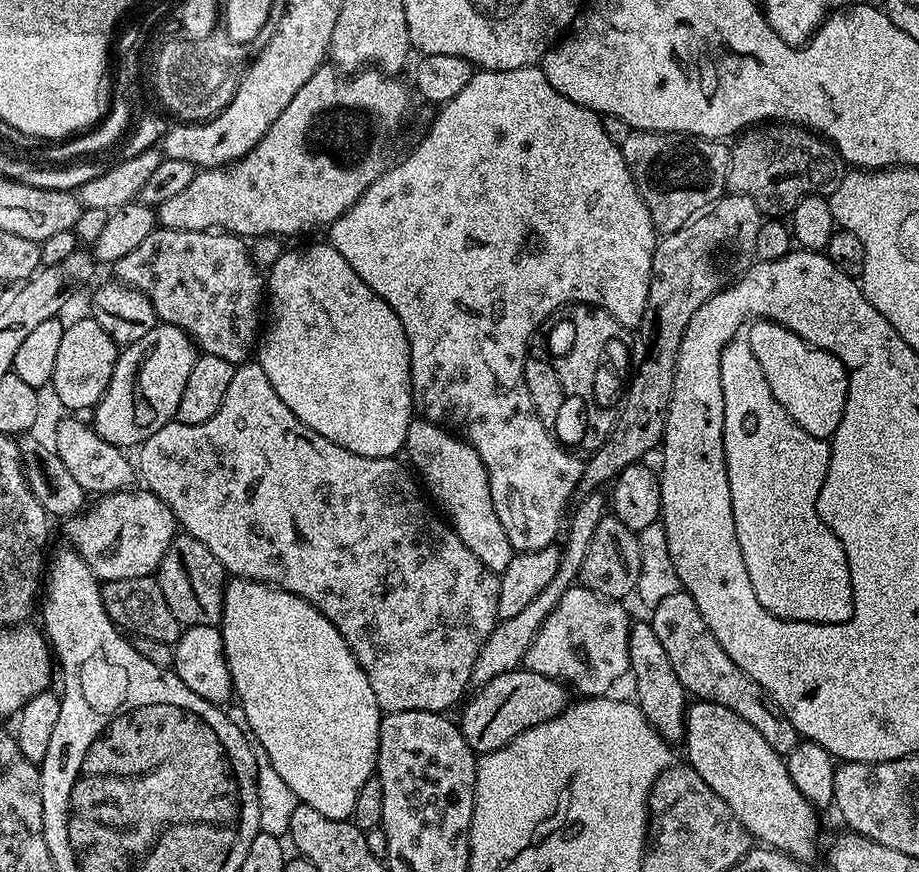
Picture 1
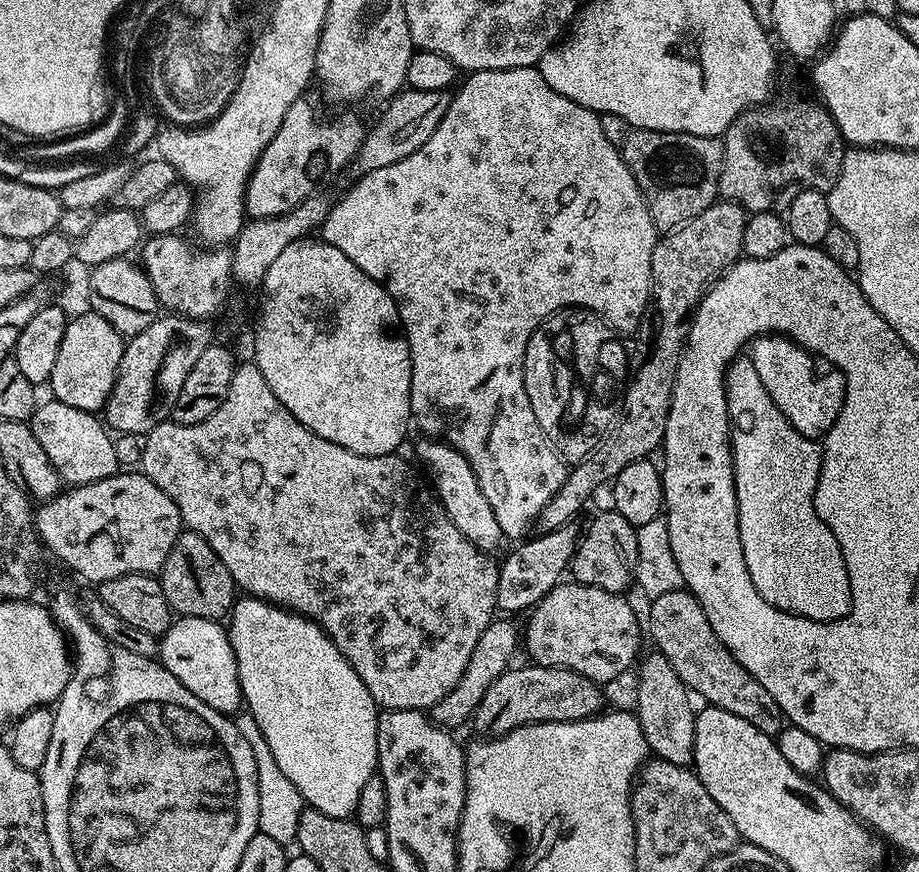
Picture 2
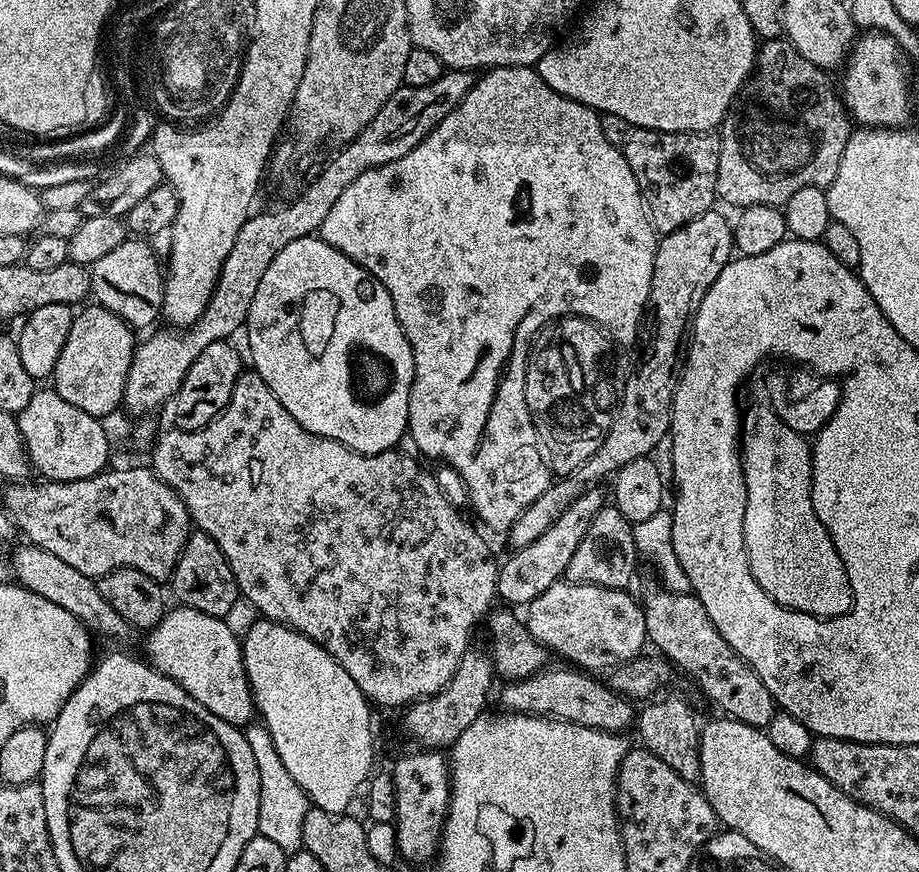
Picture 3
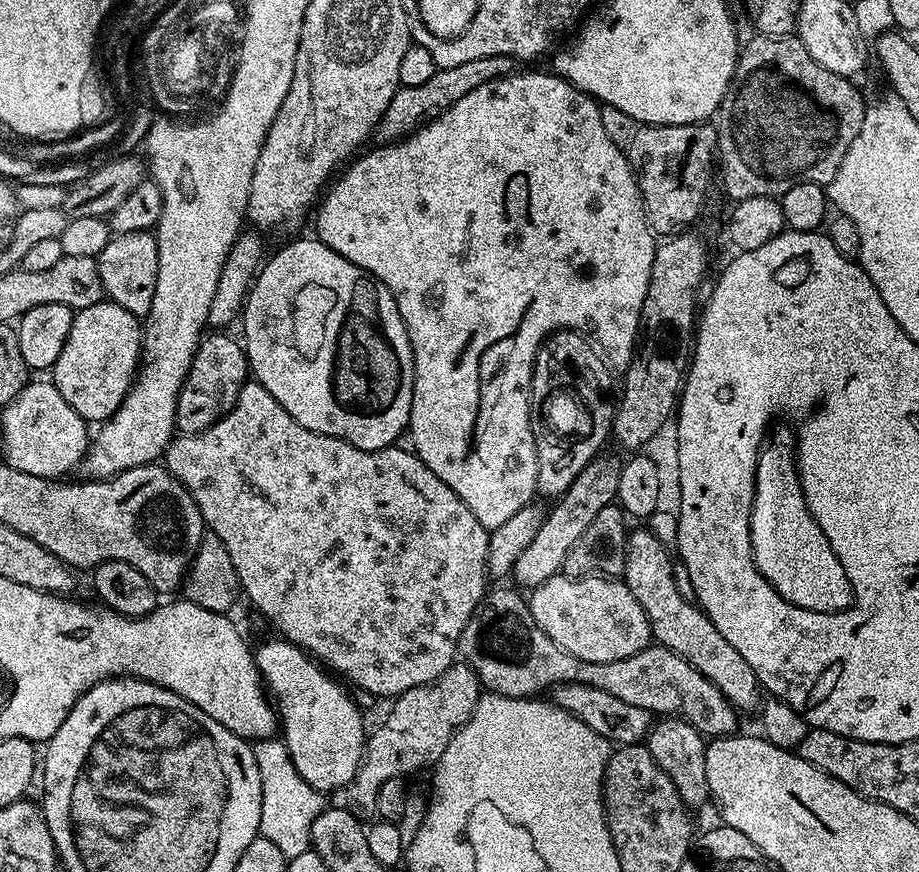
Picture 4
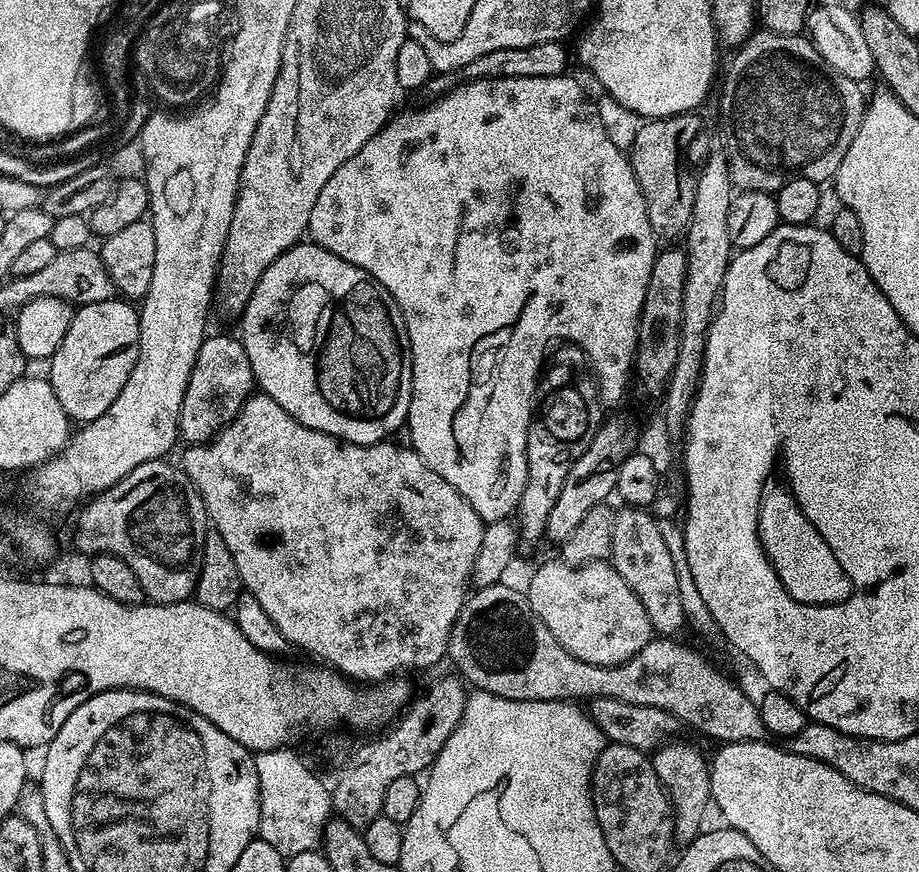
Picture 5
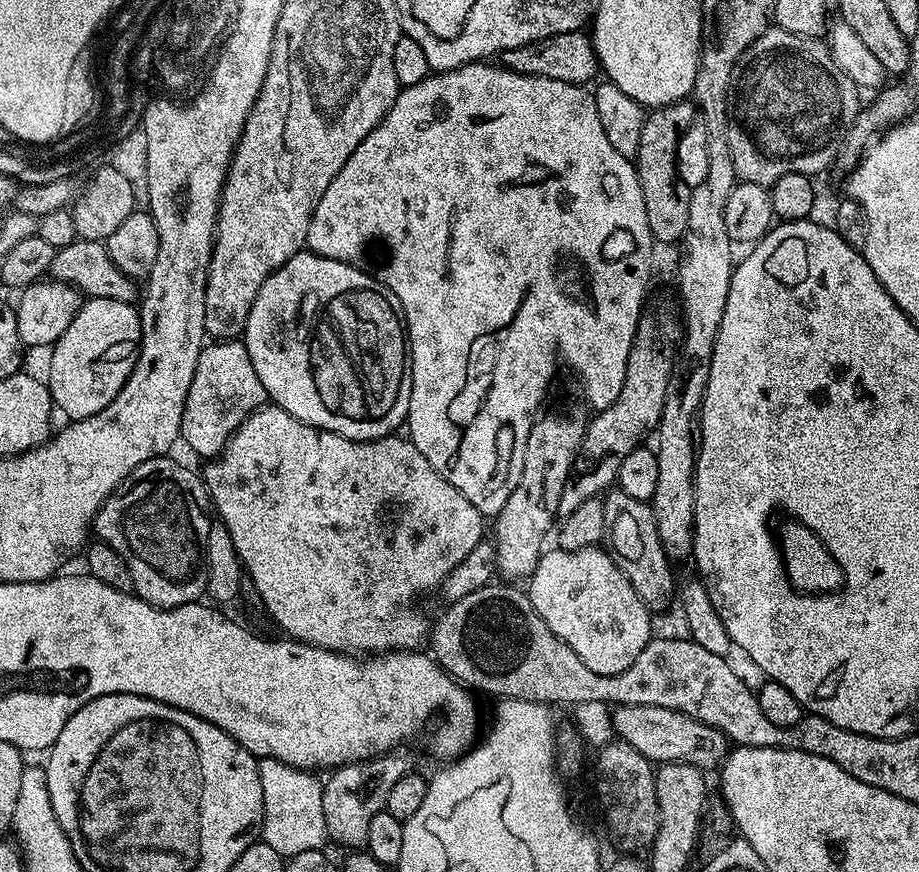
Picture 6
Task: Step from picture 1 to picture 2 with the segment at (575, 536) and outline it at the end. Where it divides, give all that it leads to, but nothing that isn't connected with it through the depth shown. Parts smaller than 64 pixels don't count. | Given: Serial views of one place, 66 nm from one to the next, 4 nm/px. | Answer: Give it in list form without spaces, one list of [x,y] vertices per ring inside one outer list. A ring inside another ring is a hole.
[[[496,618],[490,626],[486,626],[482,638],[478,638],[478,646],[474,646],[474,654],[470,654],[470,662],[462,678],[458,678],[458,686],[454,686],[454,690],[450,690],[450,694],[442,698],[442,702],[431,709],[431,719],[439,727],[456,730],[459,724],[464,724],[467,720],[469,723],[475,717],[482,698],[486,698],[486,690],[490,690],[493,682],[503,672],[508,671],[513,663],[512,655],[516,652],[516,643],[519,645],[522,640],[521,629],[519,627],[516,629],[516,624],[512,620],[515,619]]]

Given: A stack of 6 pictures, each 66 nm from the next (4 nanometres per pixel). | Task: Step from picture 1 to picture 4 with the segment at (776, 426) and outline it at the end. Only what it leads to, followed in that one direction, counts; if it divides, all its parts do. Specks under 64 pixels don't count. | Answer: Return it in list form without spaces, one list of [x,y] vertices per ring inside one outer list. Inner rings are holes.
[[[784,428],[774,432],[771,433],[770,442],[761,447],[760,457],[756,463],[756,485],[750,514],[752,557],[760,573],[770,582],[770,586],[774,586],[774,590],[778,590],[778,594],[786,602],[802,610],[843,612],[845,608],[852,607],[854,603],[852,583],[850,578],[846,578],[846,570],[842,570],[842,562],[838,562],[838,554],[834,554],[834,546],[826,542],[826,534],[822,534],[822,526],[814,522],[806,506],[806,498],[800,481],[800,467],[796,465],[793,433],[787,432]]]

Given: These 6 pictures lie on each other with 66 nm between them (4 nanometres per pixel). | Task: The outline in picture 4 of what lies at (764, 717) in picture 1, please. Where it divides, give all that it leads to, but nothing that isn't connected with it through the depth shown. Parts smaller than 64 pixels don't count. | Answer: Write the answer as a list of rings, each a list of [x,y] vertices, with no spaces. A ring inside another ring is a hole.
[[[633,527],[629,531],[622,579],[630,594],[638,598],[638,606],[646,610],[653,641],[659,647],[674,650],[674,654],[686,658],[698,674],[706,674],[706,678],[710,678],[710,682],[714,682],[714,686],[718,686],[718,690],[722,690],[724,697],[741,713],[750,711],[752,707],[755,709],[762,696],[754,670],[750,670],[750,662],[746,662],[746,658],[742,658],[742,654],[738,654],[722,634],[718,634],[714,622],[710,622],[699,604],[679,593],[674,560],[668,554],[669,549],[647,527]]]

